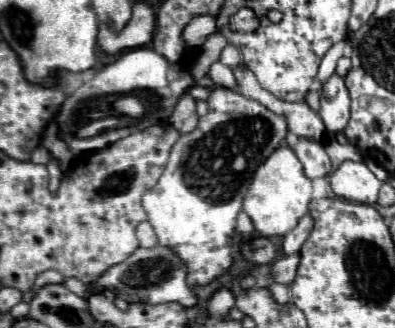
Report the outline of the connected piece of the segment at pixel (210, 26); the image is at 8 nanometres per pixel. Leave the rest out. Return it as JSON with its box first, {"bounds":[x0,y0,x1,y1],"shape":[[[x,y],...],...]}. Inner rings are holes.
{"bounds":[183,16,217,50],"shape":[[[197,16],[193,22],[189,22],[183,30],[183,42],[187,50],[199,48],[211,34],[217,32],[217,18],[215,16]]]}

